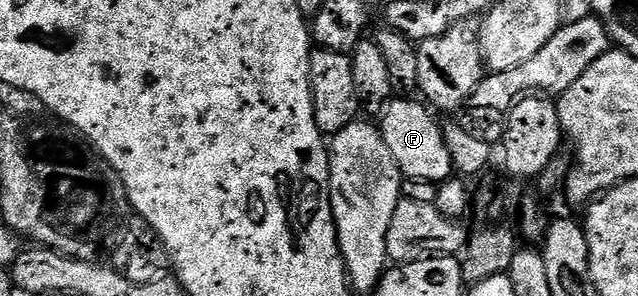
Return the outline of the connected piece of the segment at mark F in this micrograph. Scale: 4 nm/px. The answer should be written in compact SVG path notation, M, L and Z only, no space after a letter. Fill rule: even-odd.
M413 97L390 98L379 120L381 136L387 141L387 149L391 149L391 157L395 157L395 165L406 180L422 179L440 185L454 174L451 153L445 144L442 124L437 124L433 120L434 112L421 103L416 103Z

